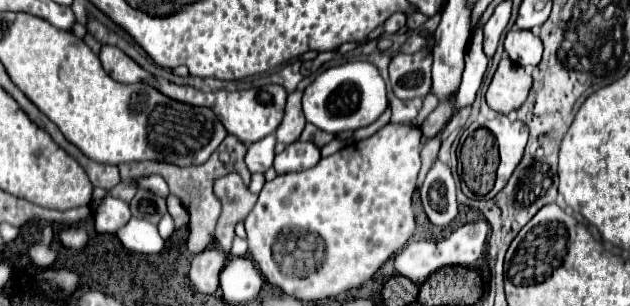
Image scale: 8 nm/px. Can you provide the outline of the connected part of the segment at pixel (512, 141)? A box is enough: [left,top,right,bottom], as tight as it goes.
[483,115,529,179]

